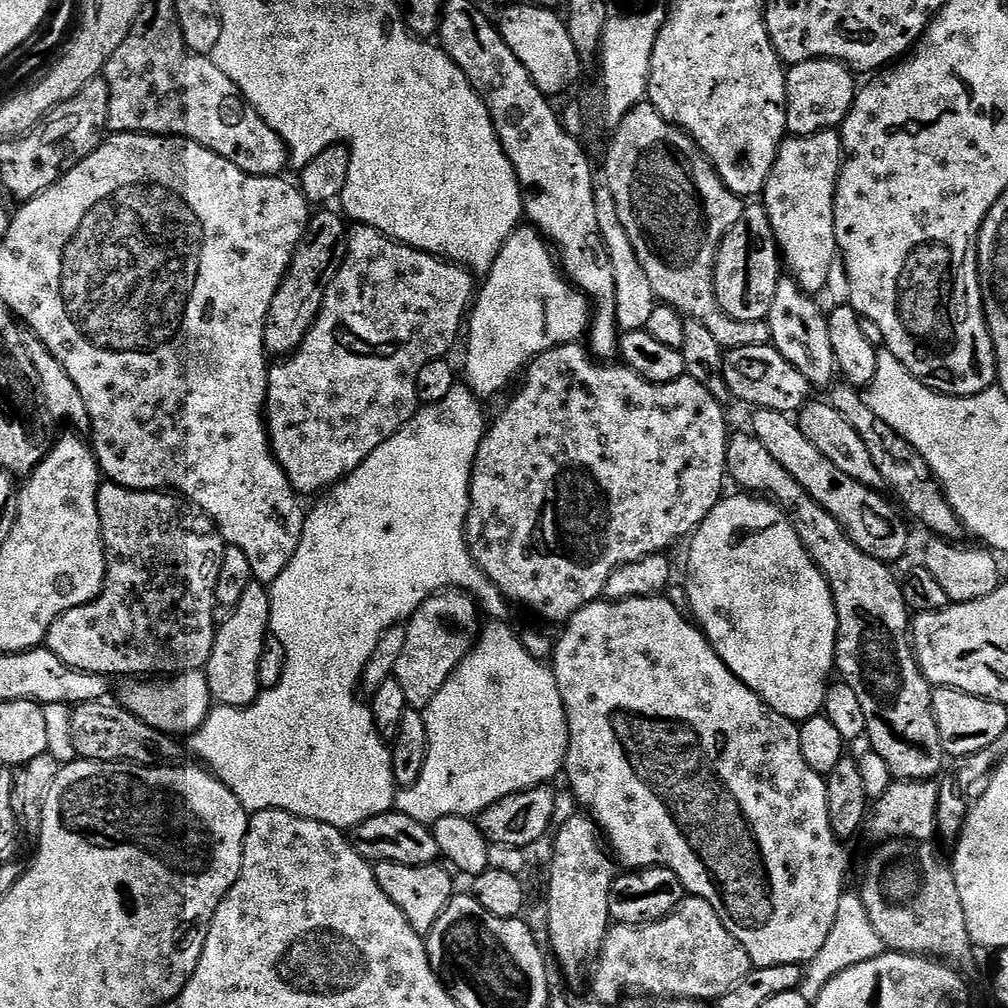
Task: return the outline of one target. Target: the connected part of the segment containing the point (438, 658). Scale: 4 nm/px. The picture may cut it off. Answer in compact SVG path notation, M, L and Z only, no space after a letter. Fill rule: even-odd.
M446 590L441 593L439 601L433 596L425 601L424 611L413 614L416 620L408 620L406 624L406 642L398 656L394 678L402 688L405 702L409 709L423 710L438 694L438 690L452 677L453 670L468 654L464 650L467 638L463 629L449 630L446 622L457 620L472 621L472 610L476 602L463 591Z

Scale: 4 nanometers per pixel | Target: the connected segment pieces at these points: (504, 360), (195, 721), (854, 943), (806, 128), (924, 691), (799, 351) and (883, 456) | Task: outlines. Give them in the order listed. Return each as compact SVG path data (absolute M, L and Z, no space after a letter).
M531 226L517 227L516 231L508 235L483 280L484 285L481 288L479 285L466 316L468 345L464 348L463 383L478 398L498 395L512 379L515 381L536 357L552 348L577 343L590 327L588 297L572 287L548 241Z
M203 671L182 672L168 678L140 678L135 682L124 682L120 688L118 703L130 714L134 714L146 726L169 734L191 734L202 722L206 722L208 712L214 707L207 675Z
M846 892L840 897L838 912L835 914L830 933L827 934L826 940L819 948L818 954L812 961L809 961L798 991L802 994L802 998L815 1003L818 994L836 974L849 969L850 966L860 965L864 961L869 961L870 958L878 957L883 951L885 951L884 943L870 925L870 920L866 918L859 895Z
M804 60L800 64L791 65L784 78L787 135L809 136L839 129L856 101L858 83L855 78L853 69L841 64L839 60Z
M736 433L729 439L727 448L727 458L725 471L732 479L742 488L743 491L759 495L777 504L779 508L783 508L788 513L794 530L798 534L798 538L802 542L802 546L811 554L812 560L820 568L820 572L828 580L828 586L832 591L832 602L836 607L836 662L834 665L835 671L840 672L839 679L843 683L850 686L850 690L854 690L854 694L858 694L858 702L862 705L862 714L865 718L864 731L866 740L869 740L871 751L877 752L886 762L886 766L890 766L893 777L897 780L932 780L935 777L935 772L940 768L940 760L942 761L942 753L938 747L936 739L936 723L932 717L932 694L934 691L933 685L929 684L928 680L921 674L919 666L916 665L916 657L910 643L910 609L904 601L904 595L900 589L900 580L897 577L892 577L892 572L887 563L882 560L876 560L870 554L866 554L862 550L858 550L858 546L854 546L854 542L840 528L840 524L832 517L829 512L822 510L822 506L818 506L818 502L814 502L814 498L810 498L806 494L806 490L802 490L802 486L798 486L798 482L794 482L794 478L790 478L790 474L782 466L778 466L778 462L774 462L774 458L770 458L770 453L749 433Z
M782 278L776 283L774 298L770 302L770 310L766 323L770 330L772 347L806 378L806 382L813 388L827 389L837 379L838 369L834 350L830 346L830 330L825 309L815 304L809 293L802 291L791 278Z
M836 382L831 385L830 403L834 406L834 410L838 410L838 414L842 414L842 418L846 420L858 432L862 438L862 442L866 444L866 450L870 452L870 458L874 462L874 466L878 470L880 480L883 483L888 483L888 488L897 496L898 499L904 503L904 508L912 516L917 516L926 527L940 538L956 538L956 535L961 535L962 525L958 517L952 513L951 508L948 507L942 493L939 484L936 483L932 472L929 471L924 460L920 455L915 452L905 440L897 435L896 432L889 432L888 427L877 418L867 404L864 403L864 397L857 389L853 388L851 384L847 382Z

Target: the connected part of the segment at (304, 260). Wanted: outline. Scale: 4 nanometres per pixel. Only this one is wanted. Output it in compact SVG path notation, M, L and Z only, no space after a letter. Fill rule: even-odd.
M320 210L320 212L311 217L308 221L308 225L306 226L306 230L302 234L302 238L298 242L298 246L294 250L294 254L292 255L292 261L290 262L288 269L286 270L284 277L282 278L280 285L278 286L276 293L274 294L274 300L270 302L270 308L268 313L266 314L266 318L264 319L264 350L265 353L269 357L272 358L287 358L293 353L295 353L296 349L300 347L300 343L303 342L304 336L307 334L308 329L312 326L312 321L316 319L316 316L320 313L320 307L322 306L322 302L324 301L324 290L326 285L330 283L332 279L336 276L337 272L340 271L343 263L344 263L344 256L348 253L348 234L350 231L349 225L346 223L345 217L341 215L339 211L336 212L322 212L326 210Z

